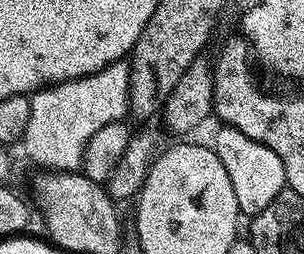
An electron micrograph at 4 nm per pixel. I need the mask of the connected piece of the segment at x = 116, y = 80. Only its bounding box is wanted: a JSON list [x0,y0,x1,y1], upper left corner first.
[21,61,131,172]

